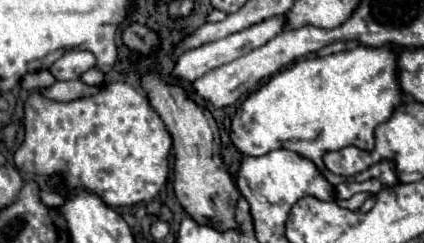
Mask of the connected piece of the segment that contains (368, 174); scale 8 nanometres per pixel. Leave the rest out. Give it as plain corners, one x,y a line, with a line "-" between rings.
382,160
382,162
370,166
368,170
364,170
362,174
358,174
358,176
354,176
350,180
364,180
364,178
376,178
376,180
382,182
384,188
392,188
398,182
396,166
394,166
392,160

